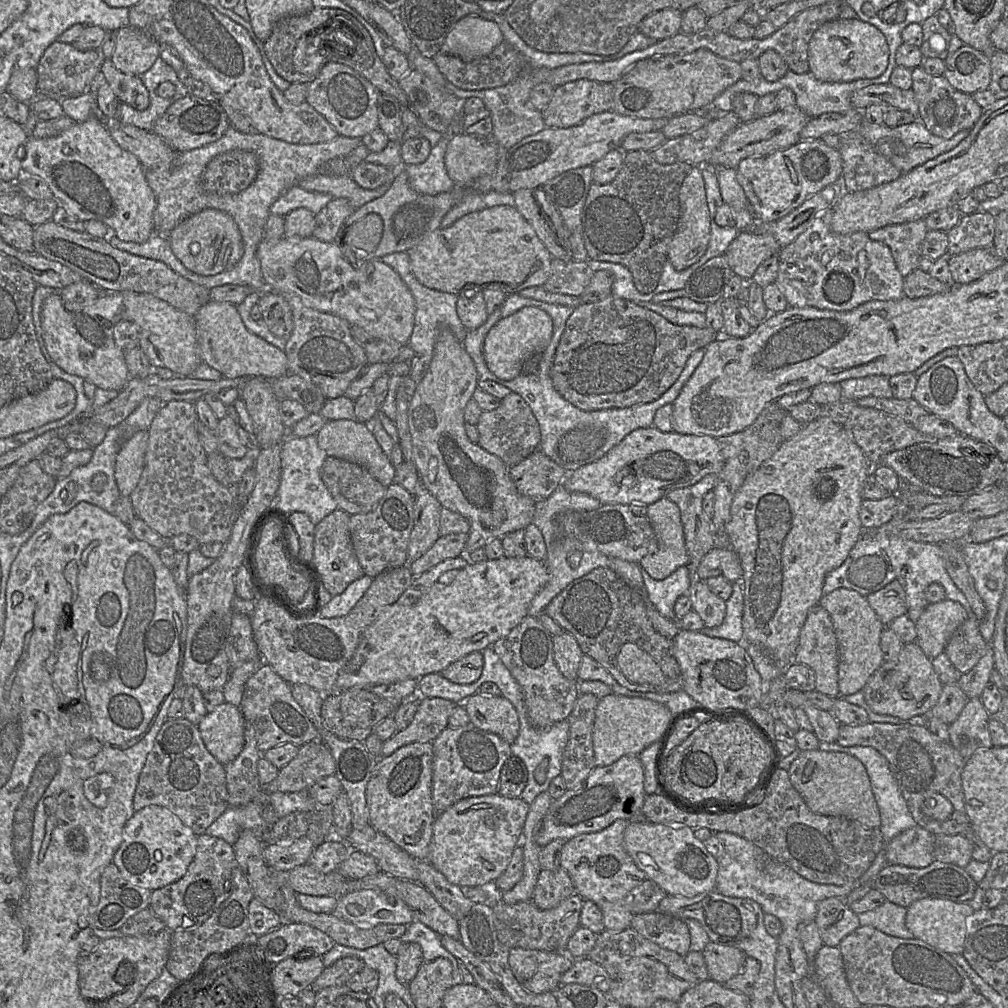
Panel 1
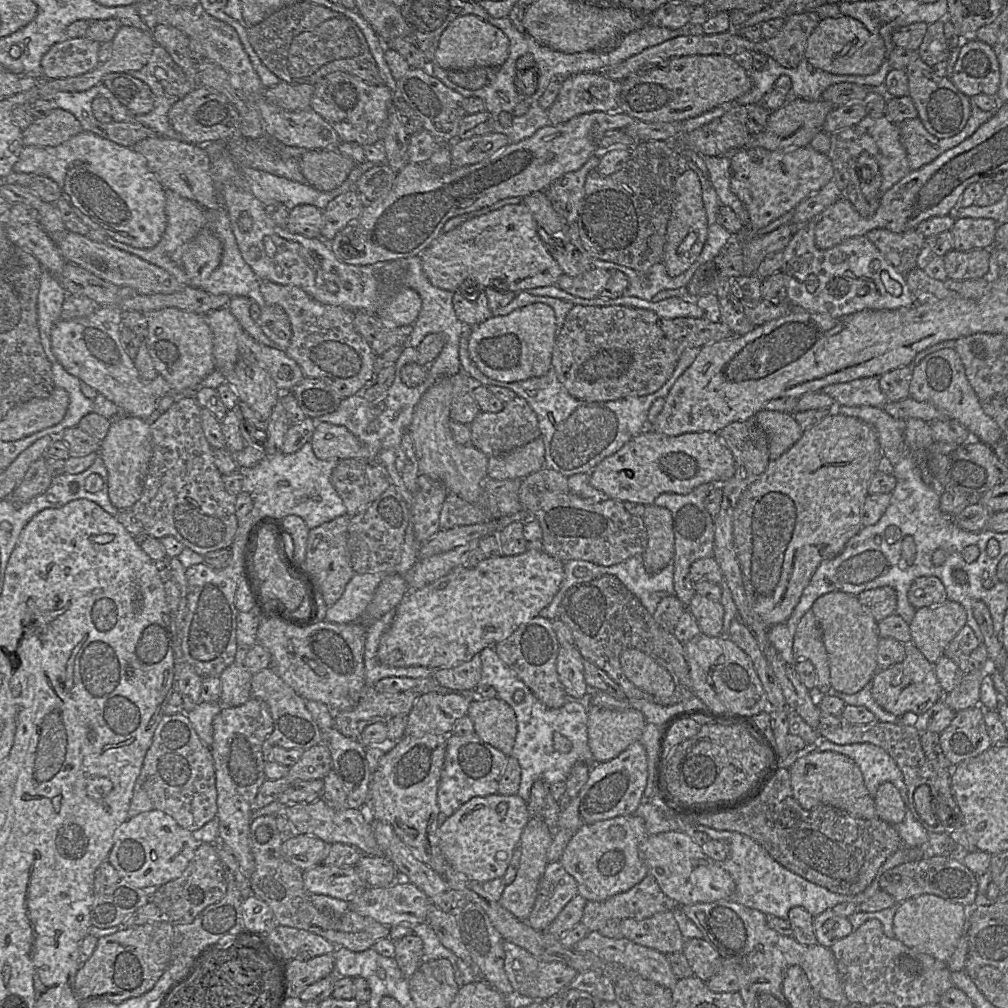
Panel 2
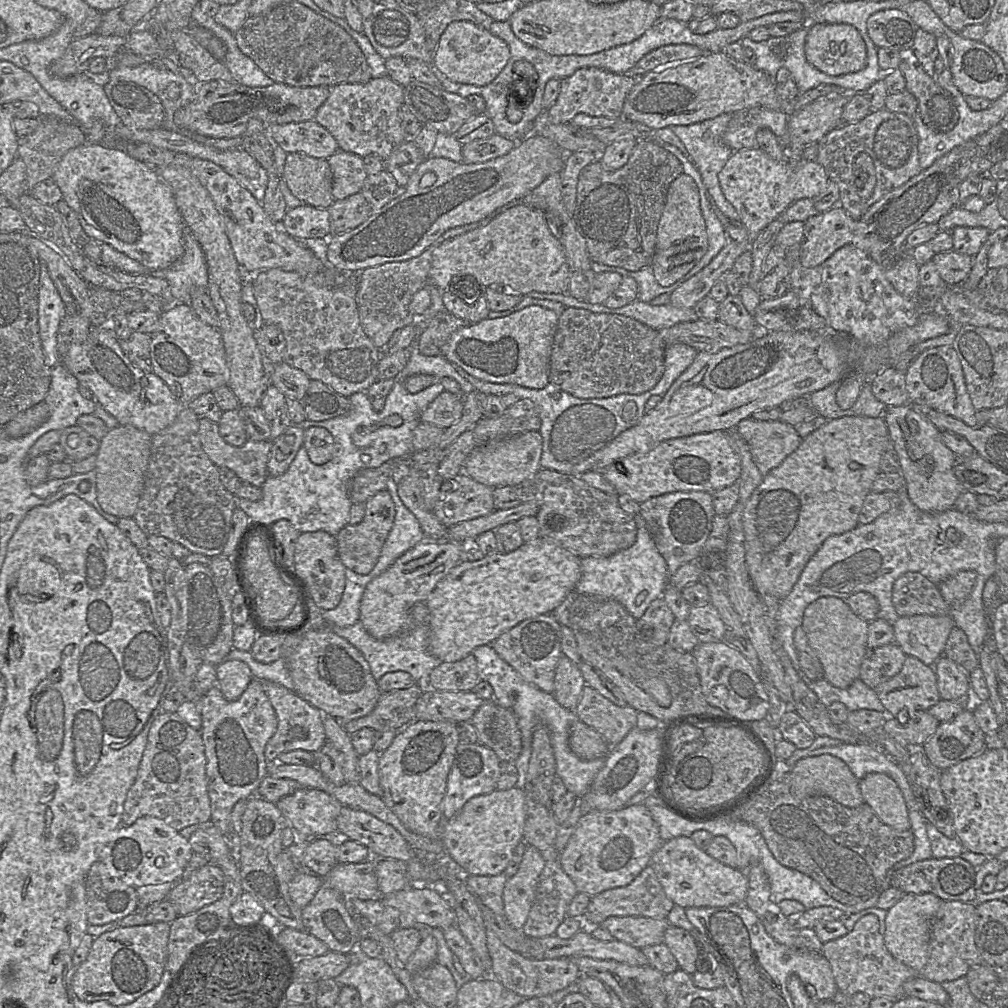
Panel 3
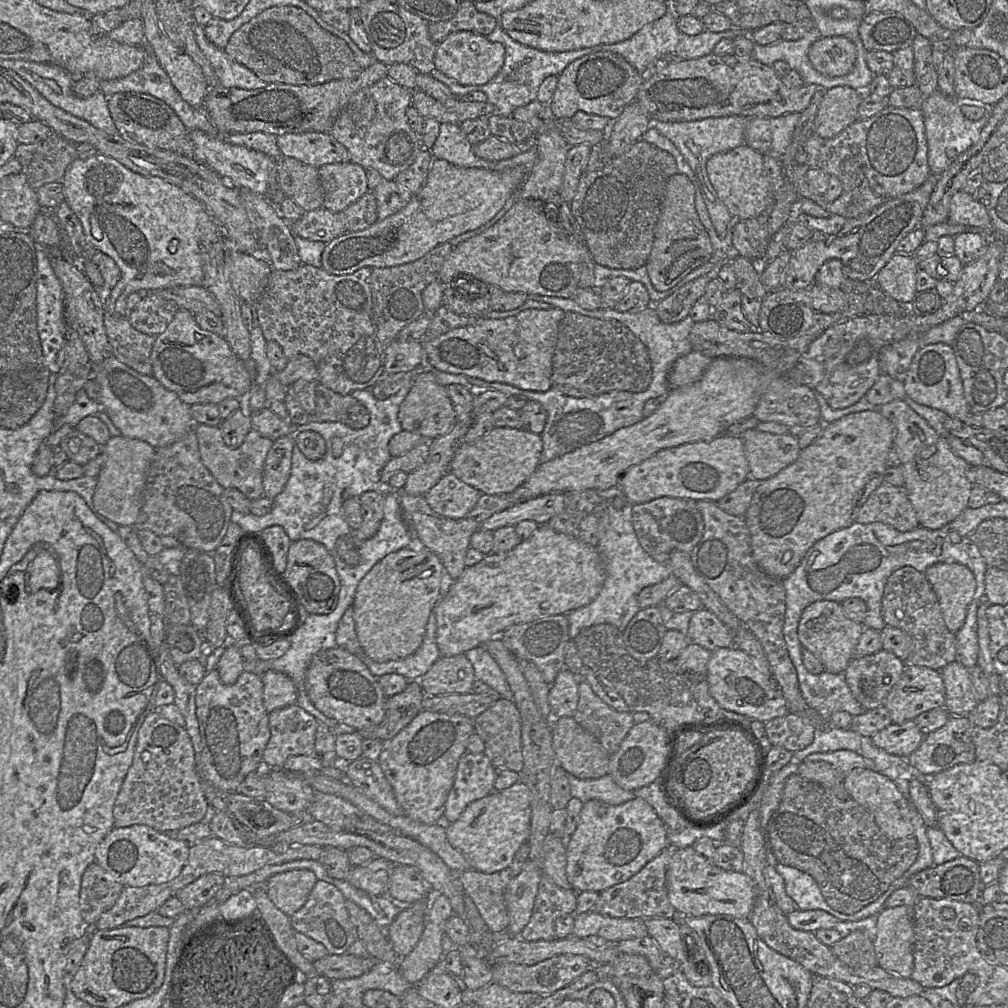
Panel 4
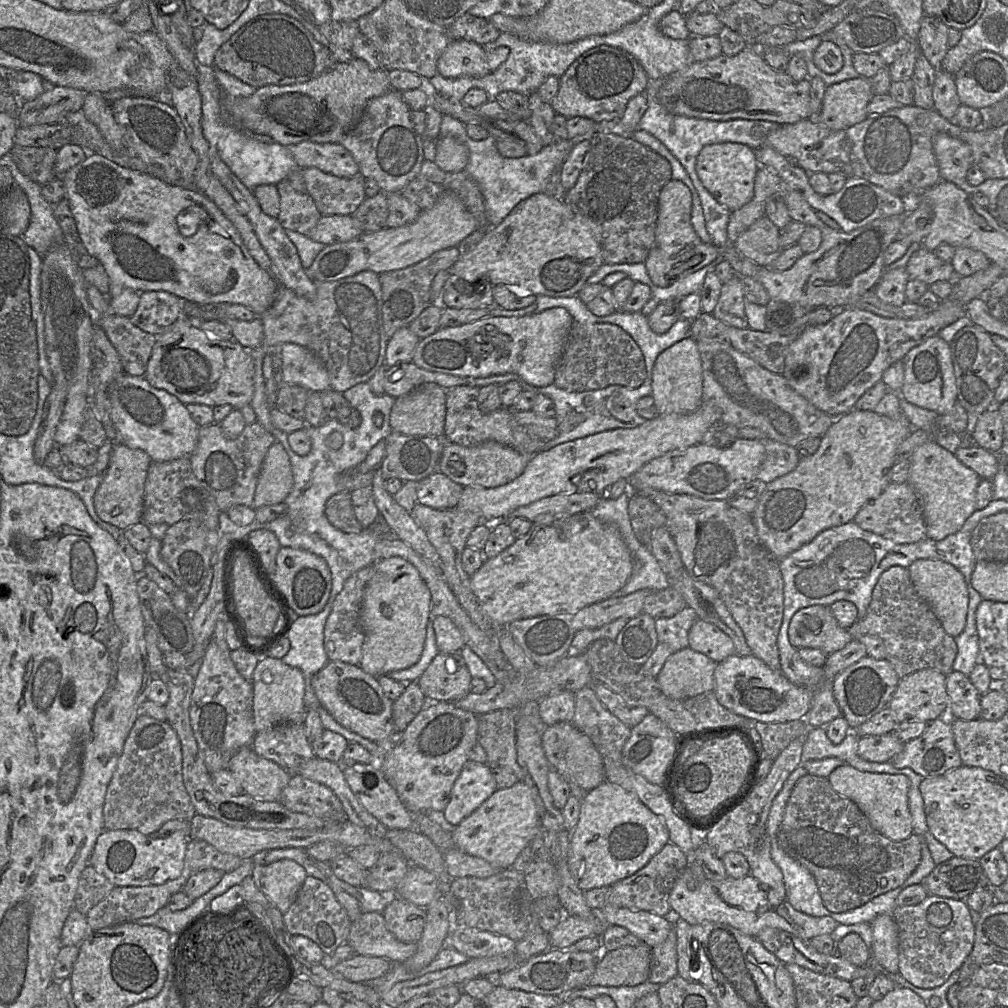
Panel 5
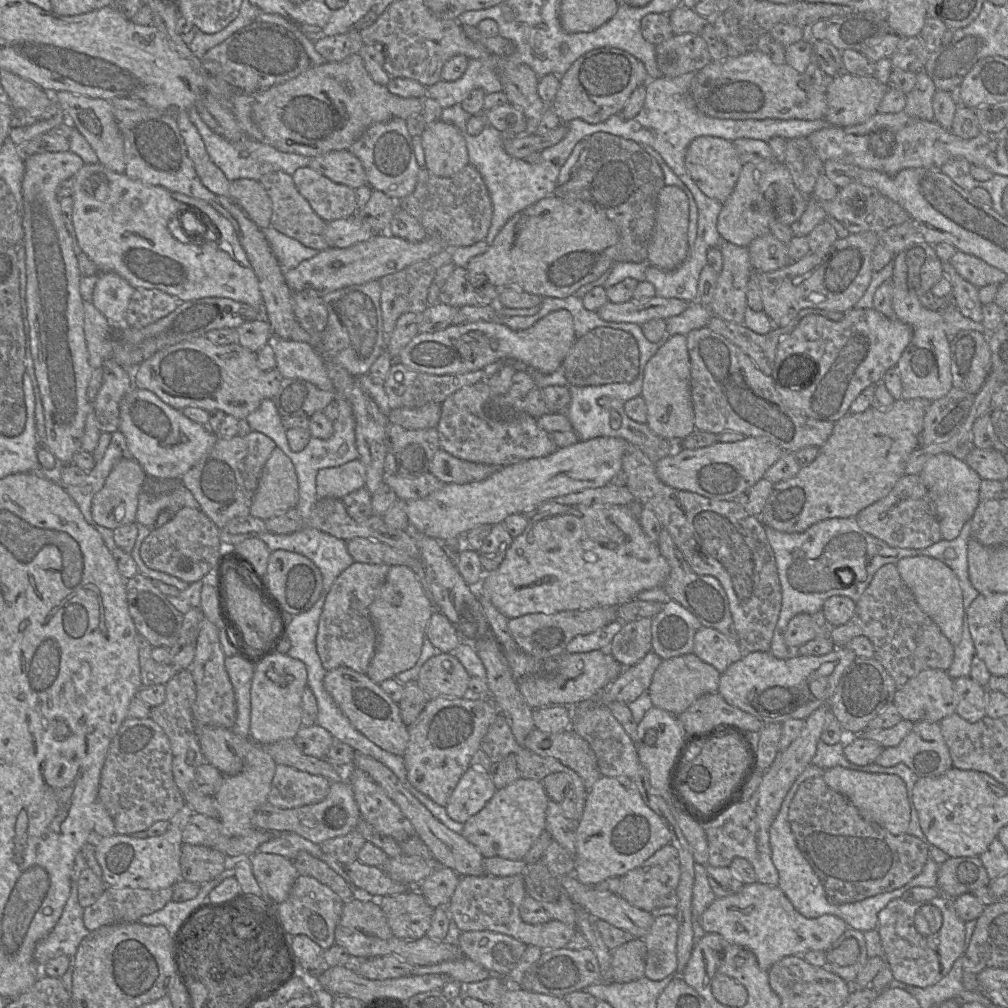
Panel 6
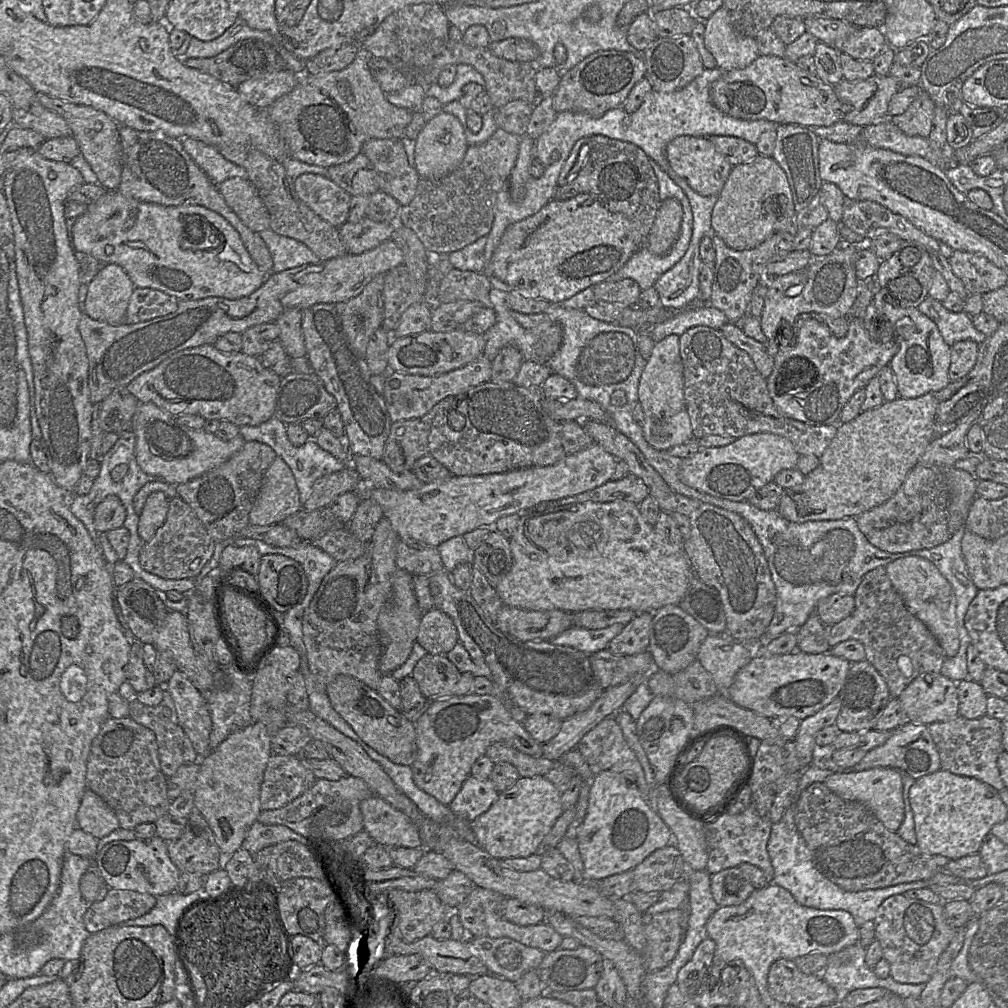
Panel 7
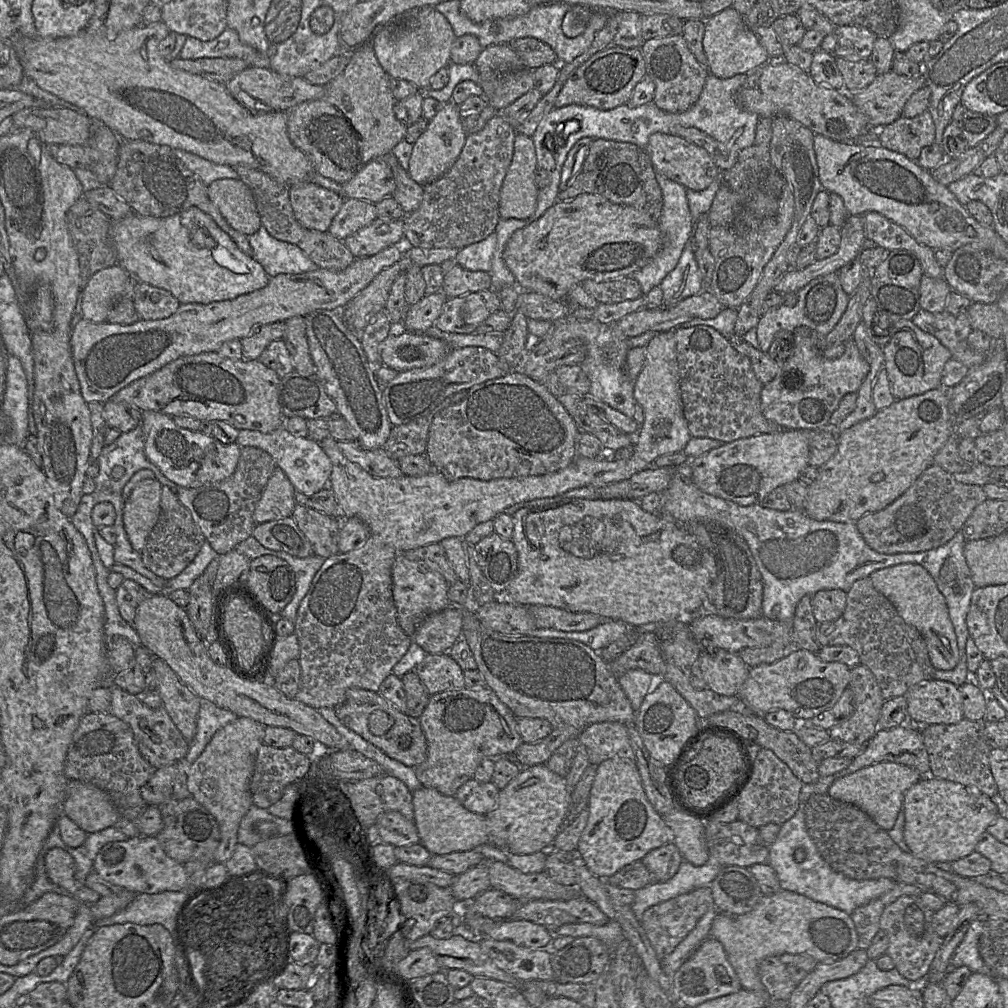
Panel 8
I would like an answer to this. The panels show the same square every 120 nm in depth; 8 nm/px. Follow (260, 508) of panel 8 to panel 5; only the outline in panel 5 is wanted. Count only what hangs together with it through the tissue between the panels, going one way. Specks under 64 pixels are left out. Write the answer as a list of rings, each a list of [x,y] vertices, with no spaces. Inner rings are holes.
[[[275,441],[269,448],[258,477],[252,508],[256,510],[262,506],[284,502],[293,487],[293,474],[290,458],[282,444]]]

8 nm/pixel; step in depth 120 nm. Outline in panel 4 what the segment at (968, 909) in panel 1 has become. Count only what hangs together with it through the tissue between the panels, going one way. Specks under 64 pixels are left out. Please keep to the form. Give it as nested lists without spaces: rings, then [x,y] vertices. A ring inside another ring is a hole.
[[[884,907],[877,916],[873,942],[878,965],[902,978],[911,978],[914,968],[912,908]]]

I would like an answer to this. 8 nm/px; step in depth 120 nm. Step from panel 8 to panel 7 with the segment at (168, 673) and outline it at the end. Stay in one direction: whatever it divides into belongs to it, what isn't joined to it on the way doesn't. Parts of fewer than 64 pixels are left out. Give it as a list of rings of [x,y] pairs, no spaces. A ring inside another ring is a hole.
[[[178,670],[164,687],[172,696],[178,722],[195,751],[201,757],[207,757],[212,752],[209,744],[212,721],[206,699],[187,676]]]

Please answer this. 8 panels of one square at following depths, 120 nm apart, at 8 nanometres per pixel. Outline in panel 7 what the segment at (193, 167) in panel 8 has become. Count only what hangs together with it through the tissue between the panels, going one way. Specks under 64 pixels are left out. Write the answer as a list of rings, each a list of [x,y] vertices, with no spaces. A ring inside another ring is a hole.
[[[188,137],[181,141],[184,150],[215,185],[234,177],[247,179],[246,170],[225,159],[216,147]]]

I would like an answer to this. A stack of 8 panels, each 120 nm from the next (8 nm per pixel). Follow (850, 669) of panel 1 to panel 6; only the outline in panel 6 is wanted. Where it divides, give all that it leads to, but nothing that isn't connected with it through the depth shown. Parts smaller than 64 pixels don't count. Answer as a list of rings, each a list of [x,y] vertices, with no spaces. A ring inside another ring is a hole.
[[[806,613],[794,616],[786,629],[784,640],[791,650],[797,650],[803,644],[819,637],[829,635],[830,626],[821,615]]]

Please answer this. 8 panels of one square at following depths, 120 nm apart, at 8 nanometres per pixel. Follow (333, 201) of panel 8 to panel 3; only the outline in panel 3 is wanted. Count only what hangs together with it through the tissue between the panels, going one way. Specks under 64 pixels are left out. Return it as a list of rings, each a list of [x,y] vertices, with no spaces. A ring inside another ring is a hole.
[[[339,149],[328,158],[328,163],[333,174],[334,200],[342,200],[361,192],[368,176],[362,157]]]

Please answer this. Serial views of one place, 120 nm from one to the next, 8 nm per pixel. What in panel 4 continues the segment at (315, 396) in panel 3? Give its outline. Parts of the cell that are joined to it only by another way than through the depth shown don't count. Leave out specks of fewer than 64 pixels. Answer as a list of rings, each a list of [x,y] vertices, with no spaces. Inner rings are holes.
[[[322,384],[316,386],[316,410],[311,420],[341,422],[350,428],[361,429],[369,424],[367,409],[350,394],[341,395]]]

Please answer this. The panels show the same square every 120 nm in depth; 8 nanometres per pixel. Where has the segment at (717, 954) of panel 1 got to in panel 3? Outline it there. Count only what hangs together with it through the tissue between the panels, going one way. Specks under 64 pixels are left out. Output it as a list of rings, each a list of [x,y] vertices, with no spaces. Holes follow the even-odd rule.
[[[670,925],[664,933],[663,943],[677,960],[679,969],[690,975],[696,971],[698,948],[690,932]]]

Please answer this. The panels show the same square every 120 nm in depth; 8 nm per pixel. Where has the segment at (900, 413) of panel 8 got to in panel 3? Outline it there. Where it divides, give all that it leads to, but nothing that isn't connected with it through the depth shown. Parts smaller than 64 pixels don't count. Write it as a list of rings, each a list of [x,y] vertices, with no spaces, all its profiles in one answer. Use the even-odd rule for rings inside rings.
[[[843,416],[827,420],[823,426],[803,438],[793,453],[763,477],[745,505],[742,520],[746,566],[759,595],[784,599],[823,542],[859,524],[864,500],[881,472],[880,462],[887,451],[891,451],[891,440],[882,416]]]

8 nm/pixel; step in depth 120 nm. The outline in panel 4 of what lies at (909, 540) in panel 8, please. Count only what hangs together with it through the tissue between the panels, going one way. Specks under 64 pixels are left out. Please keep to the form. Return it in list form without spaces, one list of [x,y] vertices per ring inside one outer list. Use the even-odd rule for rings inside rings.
[[[880,485],[868,497],[855,519],[860,524],[881,522],[900,532],[920,526],[904,486]]]

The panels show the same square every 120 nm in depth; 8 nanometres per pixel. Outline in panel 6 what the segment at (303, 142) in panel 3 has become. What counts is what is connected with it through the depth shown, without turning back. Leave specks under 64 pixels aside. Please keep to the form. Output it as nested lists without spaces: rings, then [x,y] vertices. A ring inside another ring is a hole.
[[[348,150],[331,151],[311,157],[311,169],[320,172],[335,183],[354,190],[367,184],[367,176],[361,161]]]

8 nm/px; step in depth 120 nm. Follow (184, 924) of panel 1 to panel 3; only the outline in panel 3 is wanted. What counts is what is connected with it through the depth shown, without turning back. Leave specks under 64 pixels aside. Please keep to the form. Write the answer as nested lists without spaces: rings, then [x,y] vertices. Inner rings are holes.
[[[206,864],[181,881],[164,900],[172,904],[178,916],[186,916],[219,900],[223,891],[222,870],[213,864]]]

